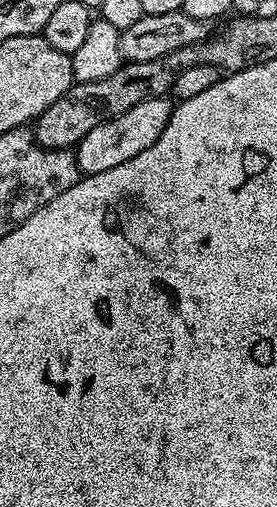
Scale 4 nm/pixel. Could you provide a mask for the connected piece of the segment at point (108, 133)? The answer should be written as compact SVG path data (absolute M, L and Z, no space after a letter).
M155 96L146 102L138 102L138 106L130 106L126 114L118 114L118 118L110 118L102 122L102 126L94 126L80 140L74 149L76 165L84 176L102 174L102 170L114 170L114 166L122 166L122 162L130 162L142 150L150 150L154 142L158 142L158 134L166 130L166 122L170 122L172 109L171 99Z

